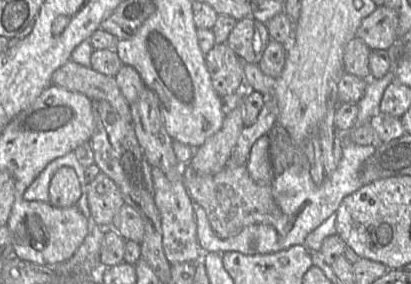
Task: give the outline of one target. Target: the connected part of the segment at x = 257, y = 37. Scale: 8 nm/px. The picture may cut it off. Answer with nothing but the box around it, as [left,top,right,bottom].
[226,17,269,64]

